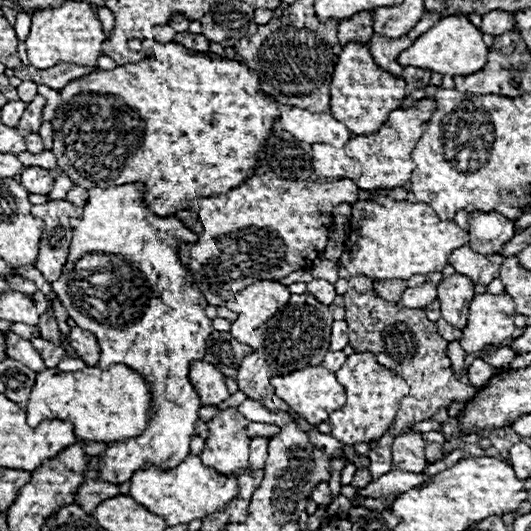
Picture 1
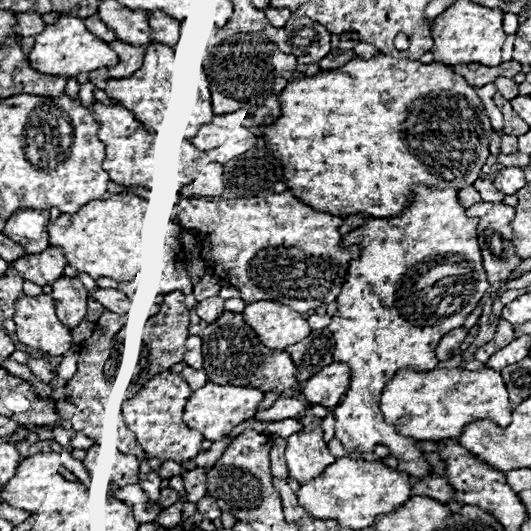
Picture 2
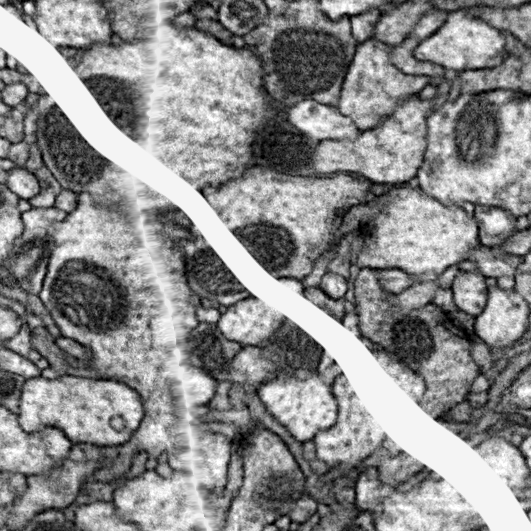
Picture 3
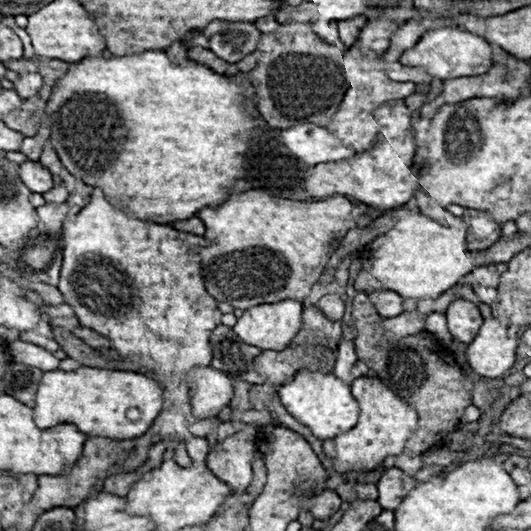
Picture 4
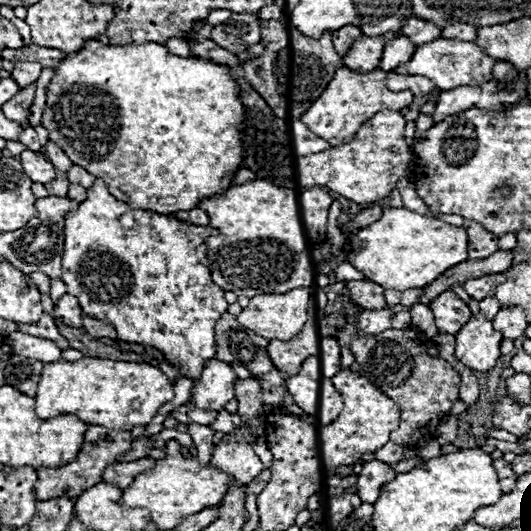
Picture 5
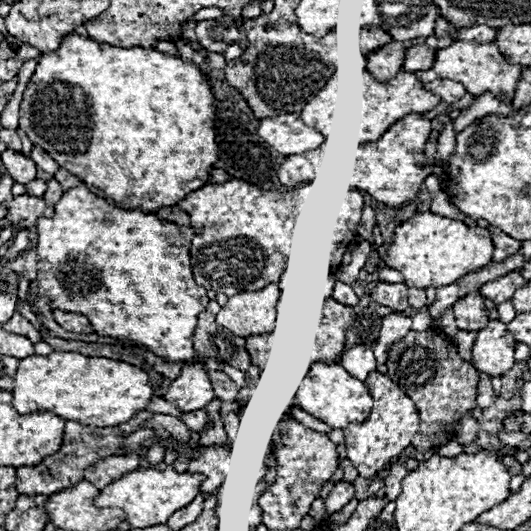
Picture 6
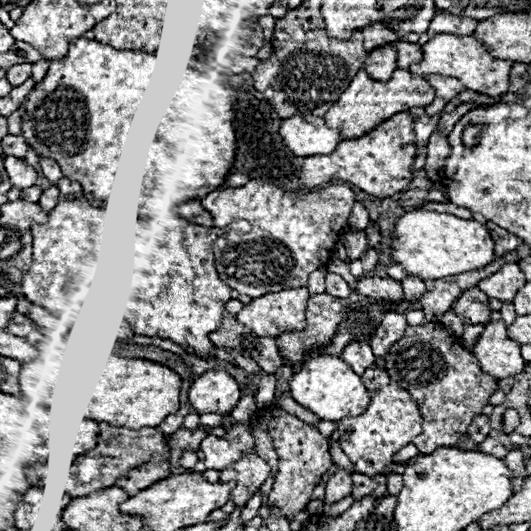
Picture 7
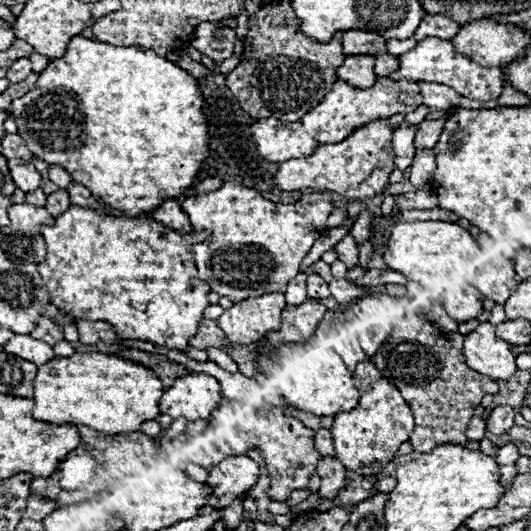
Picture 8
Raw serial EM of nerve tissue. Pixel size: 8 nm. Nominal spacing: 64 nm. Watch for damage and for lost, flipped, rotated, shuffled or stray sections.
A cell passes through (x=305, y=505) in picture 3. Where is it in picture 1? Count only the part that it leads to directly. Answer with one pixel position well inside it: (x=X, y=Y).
(x=321, y=494)

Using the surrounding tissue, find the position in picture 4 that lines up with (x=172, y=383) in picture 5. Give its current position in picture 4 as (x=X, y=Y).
(x=169, y=393)

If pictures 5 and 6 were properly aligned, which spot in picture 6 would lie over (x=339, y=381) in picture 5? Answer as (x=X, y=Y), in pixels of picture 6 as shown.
(x=370, y=383)

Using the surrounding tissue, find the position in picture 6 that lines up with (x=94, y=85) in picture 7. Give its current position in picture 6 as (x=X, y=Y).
(x=87, y=78)

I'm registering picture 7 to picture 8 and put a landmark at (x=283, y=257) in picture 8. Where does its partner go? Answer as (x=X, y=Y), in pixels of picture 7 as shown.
(x=301, y=252)

